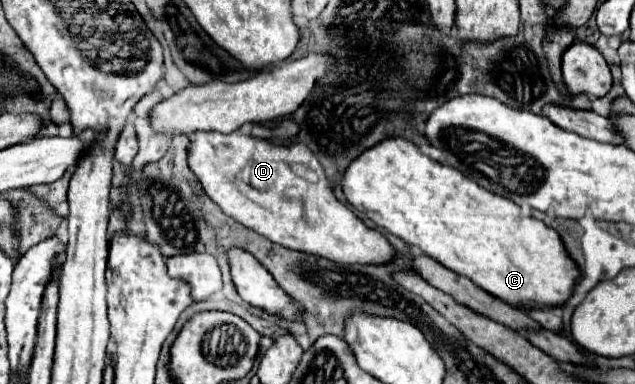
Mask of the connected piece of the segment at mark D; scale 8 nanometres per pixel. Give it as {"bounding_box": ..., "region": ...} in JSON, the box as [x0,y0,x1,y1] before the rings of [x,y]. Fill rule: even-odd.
{"bounding_box":[188,130,396,266],"region":[[[238,130],[238,132],[232,132],[232,134],[198,132],[198,134],[194,134],[194,138],[192,138],[190,152],[188,152],[188,162],[190,162],[192,172],[198,176],[202,188],[204,188],[206,194],[210,196],[210,200],[216,202],[216,204],[222,208],[224,214],[232,216],[236,222],[240,222],[242,226],[246,226],[246,228],[250,228],[250,230],[262,234],[264,238],[268,238],[268,240],[274,242],[274,244],[280,244],[280,246],[284,246],[284,248],[288,248],[288,250],[298,250],[298,252],[304,252],[304,254],[322,256],[322,258],[326,258],[326,260],[334,260],[334,262],[340,262],[340,264],[362,264],[362,266],[370,266],[370,264],[374,266],[374,264],[378,264],[378,266],[380,266],[380,264],[392,262],[394,256],[396,256],[396,252],[394,252],[394,248],[390,246],[390,242],[388,242],[378,230],[368,228],[368,226],[366,226],[366,224],[364,224],[364,222],[362,222],[348,206],[344,206],[344,204],[334,196],[332,186],[330,186],[330,182],[328,182],[328,178],[326,178],[326,174],[324,174],[322,164],[320,164],[318,158],[312,154],[312,150],[310,150],[308,146],[300,144],[300,142],[292,142],[290,146],[286,146],[286,144],[274,144],[274,146],[272,146],[272,142],[268,142],[268,140],[258,140],[258,138],[252,138],[252,136],[246,136],[246,134],[242,134],[240,130]]]}

